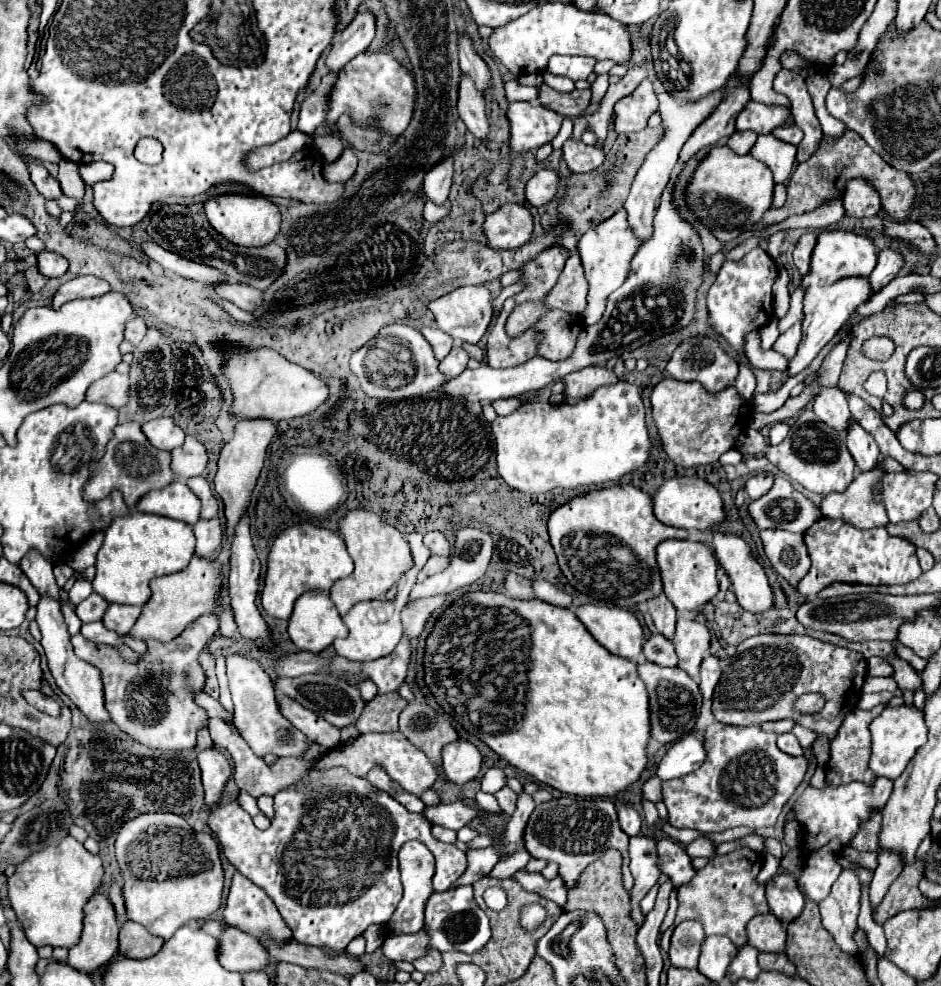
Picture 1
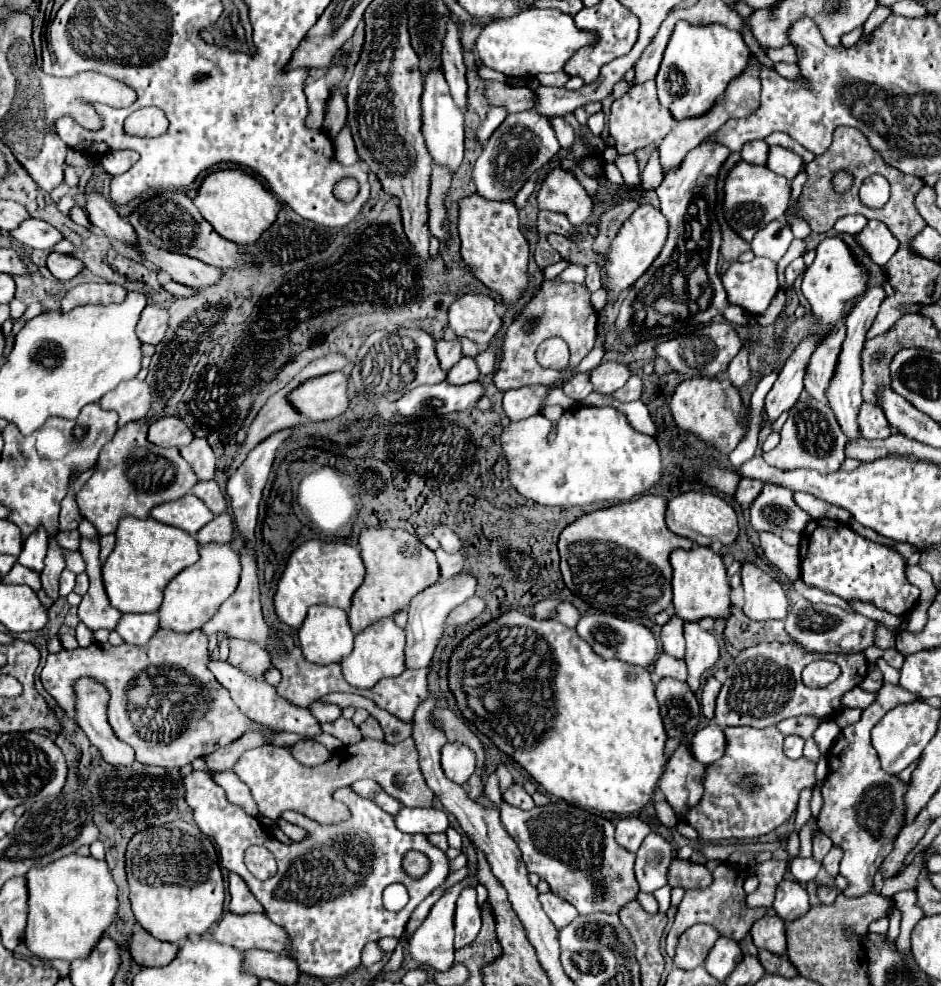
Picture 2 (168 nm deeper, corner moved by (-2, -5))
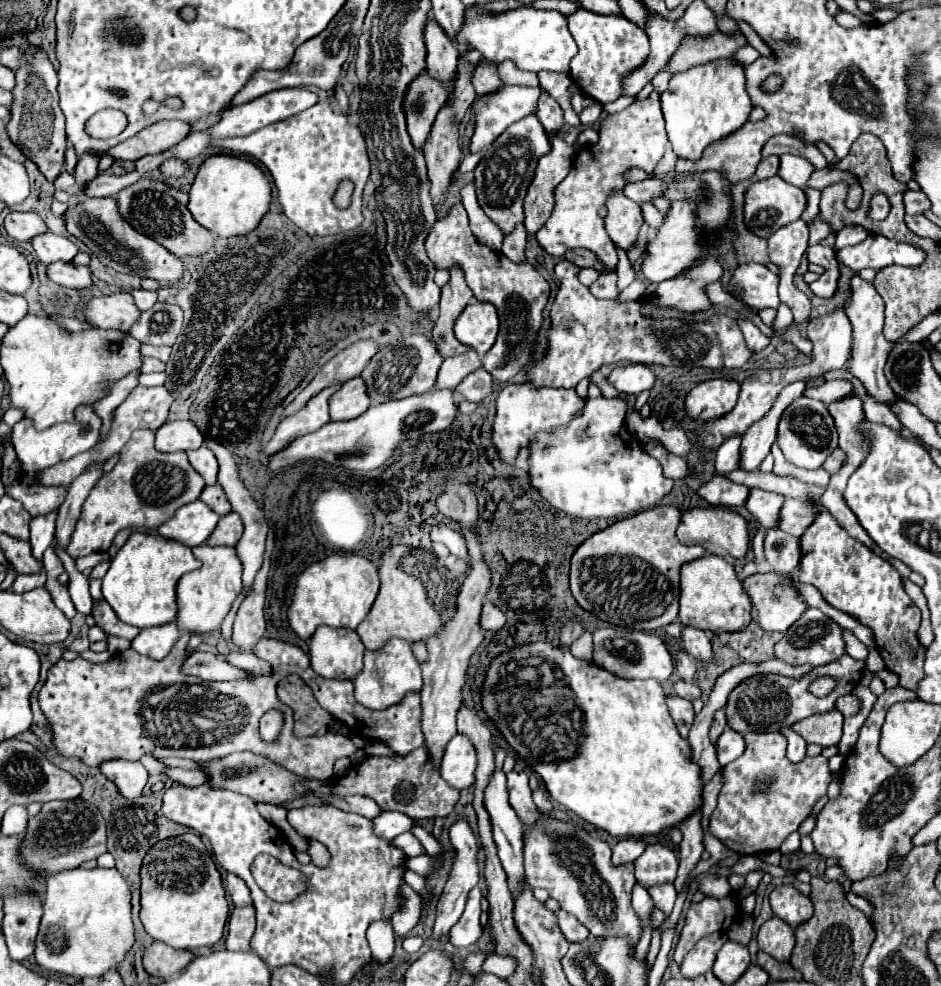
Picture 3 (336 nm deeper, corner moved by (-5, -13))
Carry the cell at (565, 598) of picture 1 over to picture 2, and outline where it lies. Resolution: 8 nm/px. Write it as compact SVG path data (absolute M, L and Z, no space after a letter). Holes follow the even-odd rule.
M561 603L559 605L559 609L557 609L557 621L561 621L563 625L567 625L567 627L575 627L577 625L577 621L579 621L579 617L581 617L581 613L575 609L575 605L573 603Z

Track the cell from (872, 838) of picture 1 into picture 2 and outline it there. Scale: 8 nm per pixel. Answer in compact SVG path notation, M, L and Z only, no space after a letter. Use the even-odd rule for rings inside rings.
M883 683L883 687L877 691L877 699L863 711L857 723L841 731L839 739L827 753L829 771L821 789L823 807L817 817L817 825L821 833L825 833L833 845L843 851L839 875L849 881L849 887L843 891L847 897L861 897L869 893L873 875L881 867L883 859L891 853L893 841L899 829L905 825L903 799L907 793L907 783L901 783L897 775L889 775L881 769L877 751L871 743L871 729L889 709L915 699L917 695L903 689L901 685Z

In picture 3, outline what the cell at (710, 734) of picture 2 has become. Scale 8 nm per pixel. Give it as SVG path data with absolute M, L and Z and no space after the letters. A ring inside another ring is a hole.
M724 729L724 733L718 737L718 743L716 743L716 757L720 761L720 765L728 765L732 763L734 759L738 759L742 753L744 753L746 745L744 745L744 739L740 733L736 733L734 729Z

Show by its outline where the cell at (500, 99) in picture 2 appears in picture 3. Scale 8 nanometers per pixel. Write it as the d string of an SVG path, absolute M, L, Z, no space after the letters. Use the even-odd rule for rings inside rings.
M482 63L476 67L476 73L474 73L474 89L476 89L476 95L492 95L496 93L500 87L502 87L502 81L496 73L496 67L492 63Z

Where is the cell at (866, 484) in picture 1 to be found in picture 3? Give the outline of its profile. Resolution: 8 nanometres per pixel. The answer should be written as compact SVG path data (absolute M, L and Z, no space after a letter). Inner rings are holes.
M786 499L780 513L782 515L780 529L794 537L800 537L814 523L816 513L818 513L818 503L804 499Z

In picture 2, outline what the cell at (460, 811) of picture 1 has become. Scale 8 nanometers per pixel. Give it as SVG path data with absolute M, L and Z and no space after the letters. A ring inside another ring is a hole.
M401 807L395 815L395 825L403 833L443 833L447 829L447 813L433 807Z

